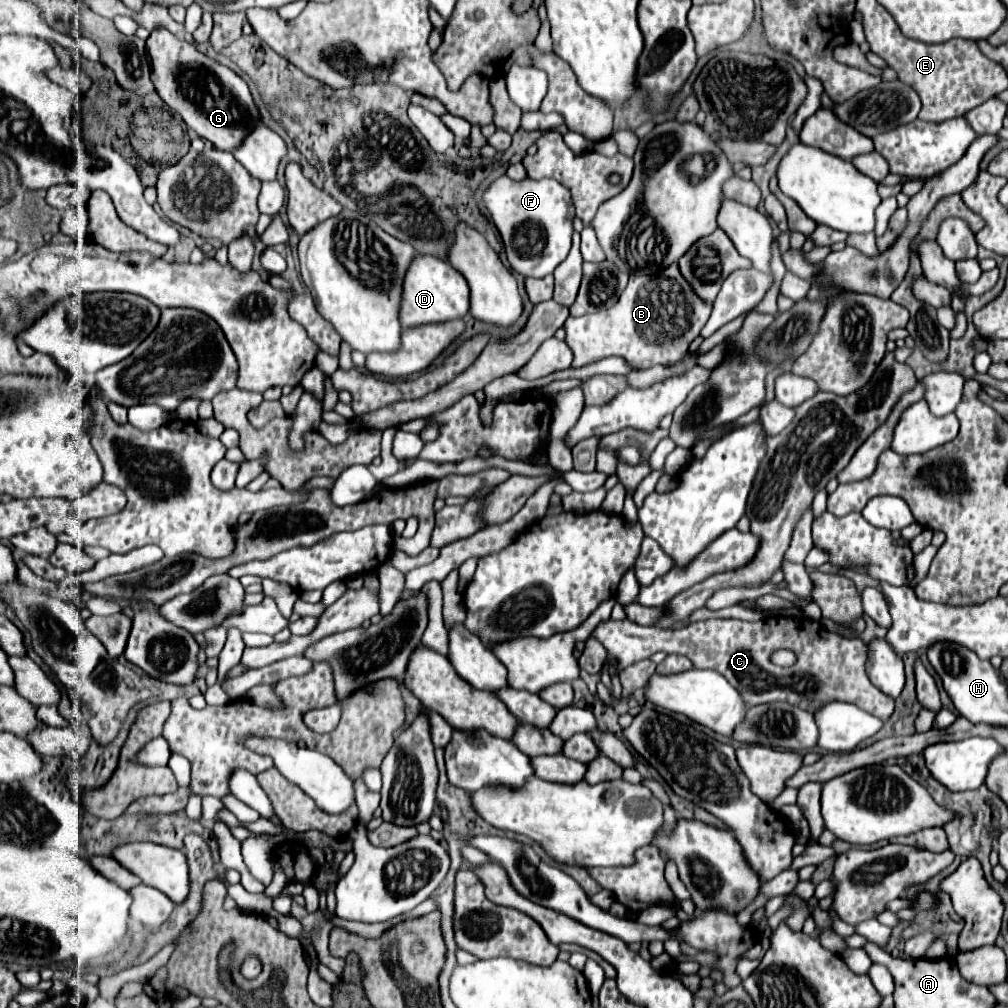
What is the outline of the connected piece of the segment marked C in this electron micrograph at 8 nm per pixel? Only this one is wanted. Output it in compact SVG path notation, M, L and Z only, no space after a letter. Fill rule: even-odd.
M607 619L601 621L595 631L591 633L593 639L603 643L603 647L609 651L609 657L615 657L619 661L619 669L637 663L641 659L651 657L657 651L665 653L675 653L675 655L685 655L693 661L695 669L713 669L721 673L741 695L745 705L759 705L759 703L771 703L771 701L787 701L791 705L799 705L801 709L815 713L823 705L831 701L847 701L855 703L867 713L879 717L881 721L887 721L893 713L893 697L885 695L879 691L867 677L865 673L865 661L867 661L867 645L859 641L857 637L841 637L833 635L831 637L819 637L821 633L821 623L819 627L799 627L797 621L789 619L779 619L779 621L741 621L741 619L707 619L699 623L691 623L689 627L683 629L657 629L657 627L641 627L637 623L631 623L629 619L615 621ZM777 649L791 649L797 655L797 663L789 669L777 667L771 663L771 653Z

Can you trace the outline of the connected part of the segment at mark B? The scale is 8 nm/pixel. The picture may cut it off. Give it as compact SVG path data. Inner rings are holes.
M677 263L653 275L631 275L625 291L611 309L565 321L567 345L573 351L573 365L583 367L605 357L623 357L631 369L673 365L685 357L689 343L701 333L709 319L711 305L695 297L681 277Z

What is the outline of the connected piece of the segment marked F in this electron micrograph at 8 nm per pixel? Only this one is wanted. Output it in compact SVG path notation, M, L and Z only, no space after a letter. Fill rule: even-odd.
M503 175L489 185L489 189L483 195L483 201L491 213L495 227L501 233L509 265L515 273L523 277L545 277L551 275L555 267L567 257L571 249L571 235L573 235L571 219L575 211L569 191L563 185L559 185L553 179L533 181L529 177L519 183L517 181L513 183L507 175ZM525 223L541 225L545 239L527 239L527 241L517 239L517 229Z

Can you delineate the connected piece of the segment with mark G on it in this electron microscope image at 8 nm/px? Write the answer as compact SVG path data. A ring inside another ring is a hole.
M157 29L147 39L147 55L151 59L151 81L159 97L183 117L189 129L209 139L217 149L233 151L245 139L245 133L259 123L259 111L247 83L229 67L199 53L185 39L179 41L167 29Z

